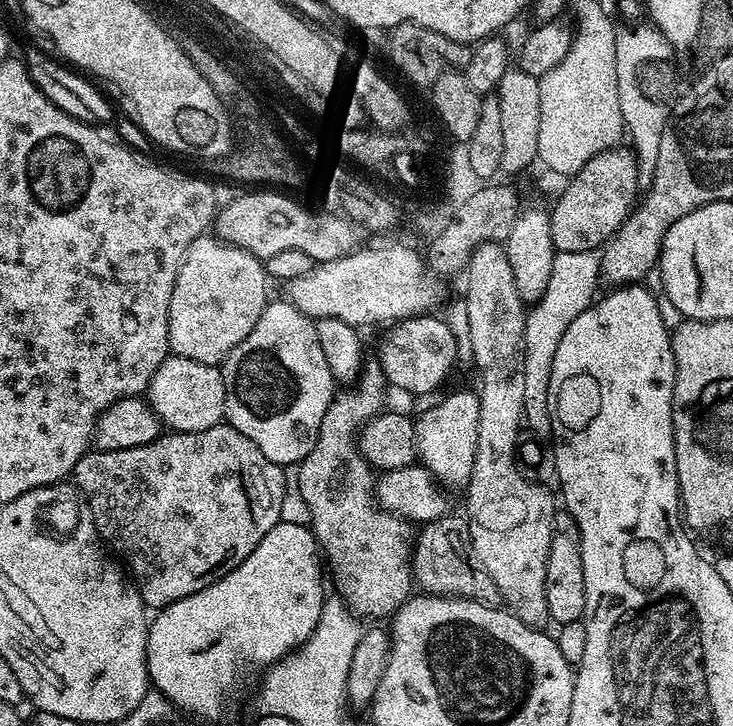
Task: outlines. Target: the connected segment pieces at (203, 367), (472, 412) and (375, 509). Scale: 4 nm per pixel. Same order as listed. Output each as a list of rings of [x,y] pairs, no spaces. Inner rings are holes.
[[[168,355],[158,366],[146,393],[150,407],[158,414],[161,425],[174,432],[210,430],[224,420],[226,386],[224,373],[215,364],[194,362],[190,358]]]
[[[475,391],[452,392],[421,414],[416,426],[416,454],[419,463],[428,468],[445,489],[467,489],[474,470],[474,454],[478,446],[478,410],[480,397]]]
[[[368,362],[364,365],[364,371],[360,374],[360,379],[355,381],[351,386],[345,387],[344,392],[337,391],[332,397],[330,406],[326,410],[326,414],[322,418],[322,426],[318,434],[318,442],[314,442],[314,450],[310,450],[310,454],[306,454],[306,458],[301,460],[296,472],[296,488],[300,491],[300,500],[304,503],[304,508],[308,511],[307,519],[310,521],[312,533],[316,535],[316,542],[320,545],[320,551],[323,559],[326,561],[327,571],[330,573],[330,580],[336,583],[335,595],[343,600],[345,607],[352,611],[353,616],[363,618],[368,622],[380,622],[380,619],[391,617],[395,612],[402,607],[413,595],[414,579],[412,571],[412,555],[414,545],[414,528],[408,521],[403,520],[400,516],[395,516],[393,512],[388,512],[380,507],[376,502],[376,482],[378,479],[377,473],[374,471],[371,464],[366,462],[366,458],[360,453],[359,439],[360,431],[372,421],[375,416],[380,415],[385,411],[386,404],[384,404],[384,388],[386,389],[386,381],[384,379],[384,371],[380,368],[379,363]]]

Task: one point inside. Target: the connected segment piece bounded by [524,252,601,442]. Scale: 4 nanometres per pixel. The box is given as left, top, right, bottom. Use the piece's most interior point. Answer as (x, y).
(572, 289)

